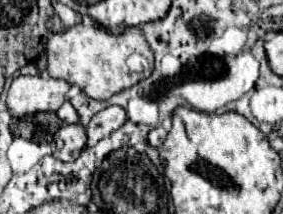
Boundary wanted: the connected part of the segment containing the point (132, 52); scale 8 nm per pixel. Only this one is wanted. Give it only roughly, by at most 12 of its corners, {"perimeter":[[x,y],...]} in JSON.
{"perimeter":[[71,27],[45,43],[47,73],[91,99],[147,79],[139,27]]}

